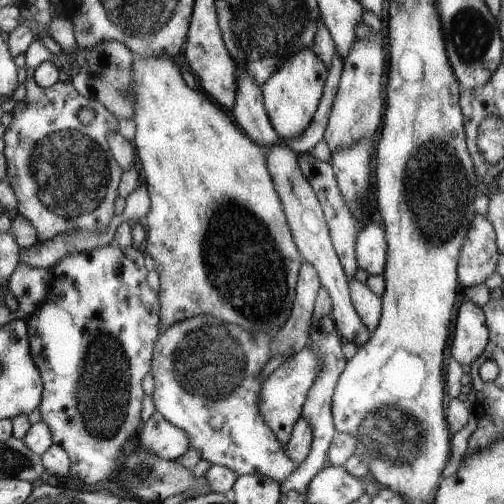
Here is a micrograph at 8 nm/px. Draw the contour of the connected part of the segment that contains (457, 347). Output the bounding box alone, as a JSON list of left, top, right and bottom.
[449,298,489,365]

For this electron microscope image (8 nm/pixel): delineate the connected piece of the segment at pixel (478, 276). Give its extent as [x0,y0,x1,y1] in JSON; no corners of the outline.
[460,214,500,288]

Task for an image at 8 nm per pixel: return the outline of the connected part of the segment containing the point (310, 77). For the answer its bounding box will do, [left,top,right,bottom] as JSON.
[262,47,328,138]

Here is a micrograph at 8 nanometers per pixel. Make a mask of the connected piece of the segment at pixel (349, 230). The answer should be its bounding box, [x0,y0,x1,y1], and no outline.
[296,152,359,279]

